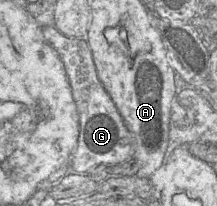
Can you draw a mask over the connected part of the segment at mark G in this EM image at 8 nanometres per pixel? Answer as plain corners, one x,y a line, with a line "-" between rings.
53,25
43,26
42,32
64,65
78,112
79,135
73,150
71,169
76,173
85,173
99,164
121,164
133,158
135,155
133,136
98,78
87,40
85,38
67,37

